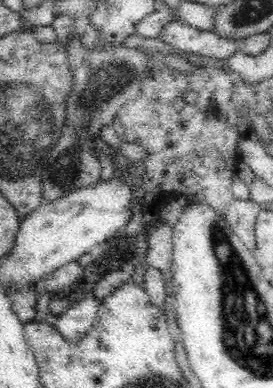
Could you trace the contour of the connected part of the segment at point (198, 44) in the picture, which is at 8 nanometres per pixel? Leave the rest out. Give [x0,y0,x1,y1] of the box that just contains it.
[157,21,238,60]

